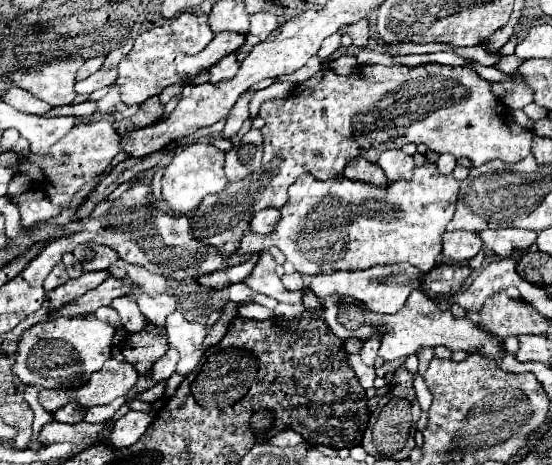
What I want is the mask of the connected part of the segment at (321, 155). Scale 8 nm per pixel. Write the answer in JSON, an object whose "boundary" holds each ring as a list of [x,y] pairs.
{"boundary":[[[443,64],[361,66],[351,76],[337,76],[331,68],[323,68],[313,78],[301,82],[291,96],[283,100],[265,102],[259,110],[259,116],[267,120],[265,128],[261,129],[262,137],[265,138],[261,174],[257,174],[255,178],[229,182],[229,186],[223,192],[203,198],[203,202],[191,216],[193,236],[205,242],[205,246],[213,246],[217,254],[225,256],[227,266],[237,266],[251,258],[251,254],[237,254],[237,242],[241,242],[241,238],[251,232],[249,218],[253,218],[257,210],[285,206],[285,202],[289,202],[287,188],[303,172],[317,172],[317,180],[331,180],[337,174],[341,174],[345,164],[353,158],[363,156],[371,162],[377,162],[383,150],[403,148],[409,142],[425,144],[437,154],[453,154],[455,158],[467,156],[471,158],[473,166],[481,166],[489,160],[519,162],[531,152],[533,142],[533,132],[513,122],[513,116],[509,114],[507,106],[497,96],[493,96],[487,80],[483,80],[471,68]]]}

